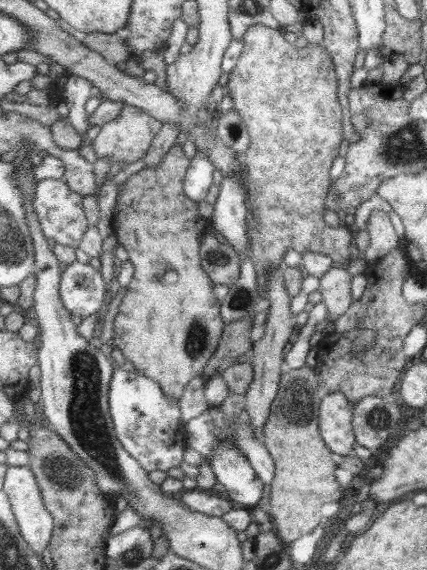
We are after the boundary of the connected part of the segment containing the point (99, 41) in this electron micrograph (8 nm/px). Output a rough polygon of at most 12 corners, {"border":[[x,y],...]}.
{"border":[[128,30],[113,34],[79,35],[90,50],[108,64],[124,65],[131,60],[126,46]]}

